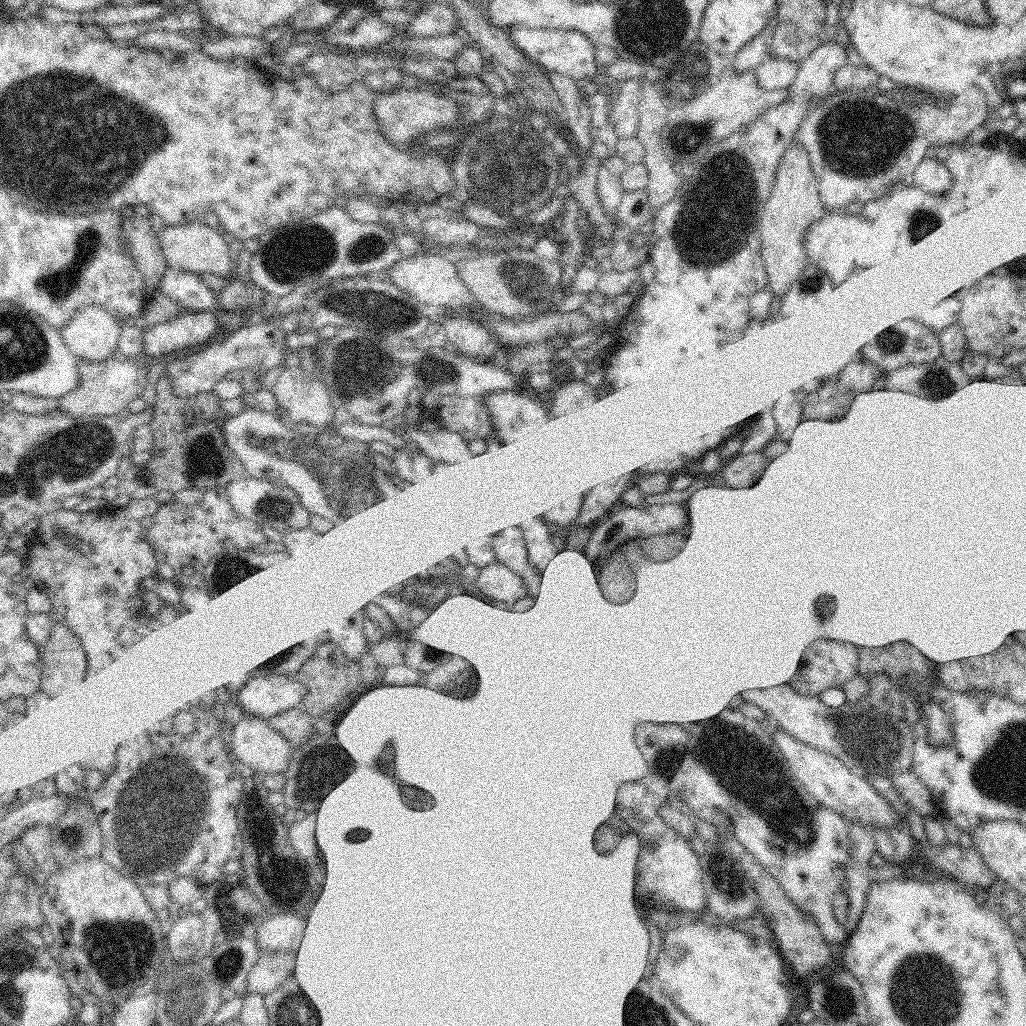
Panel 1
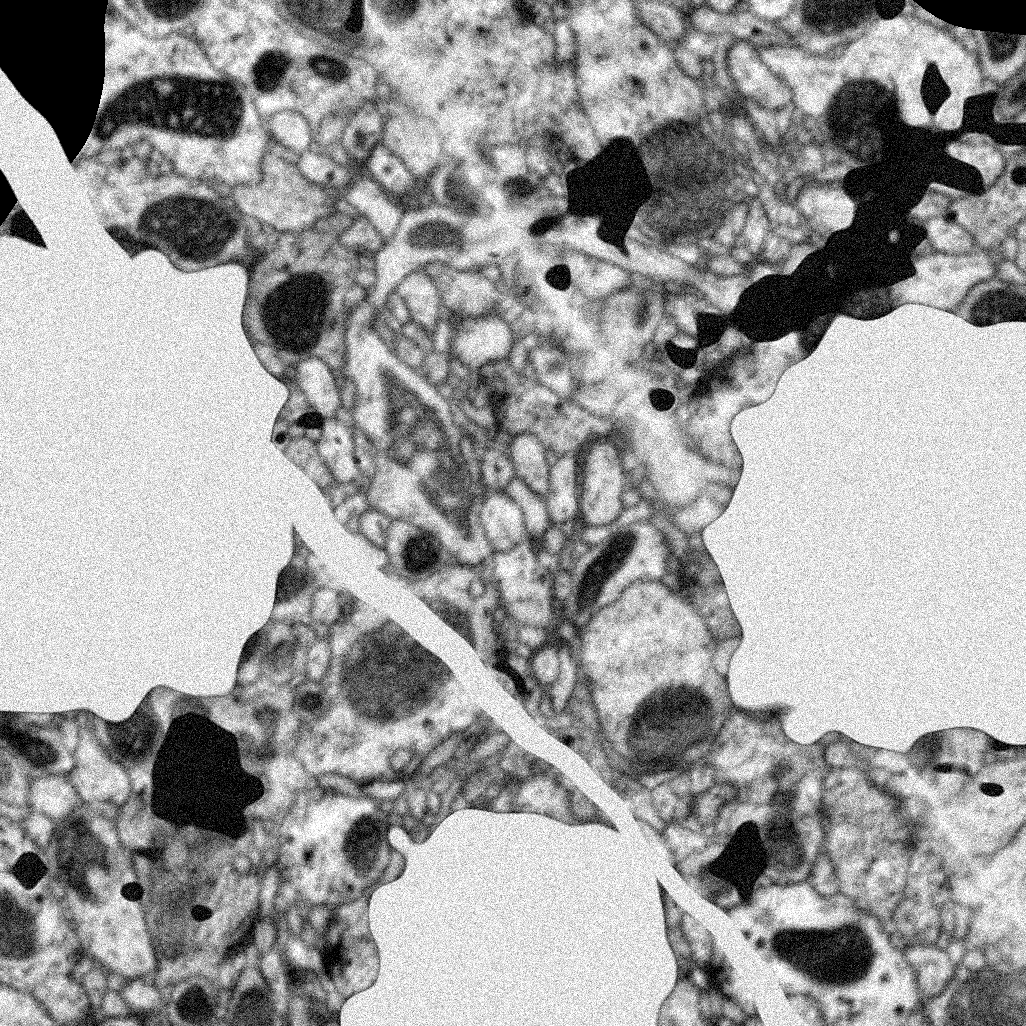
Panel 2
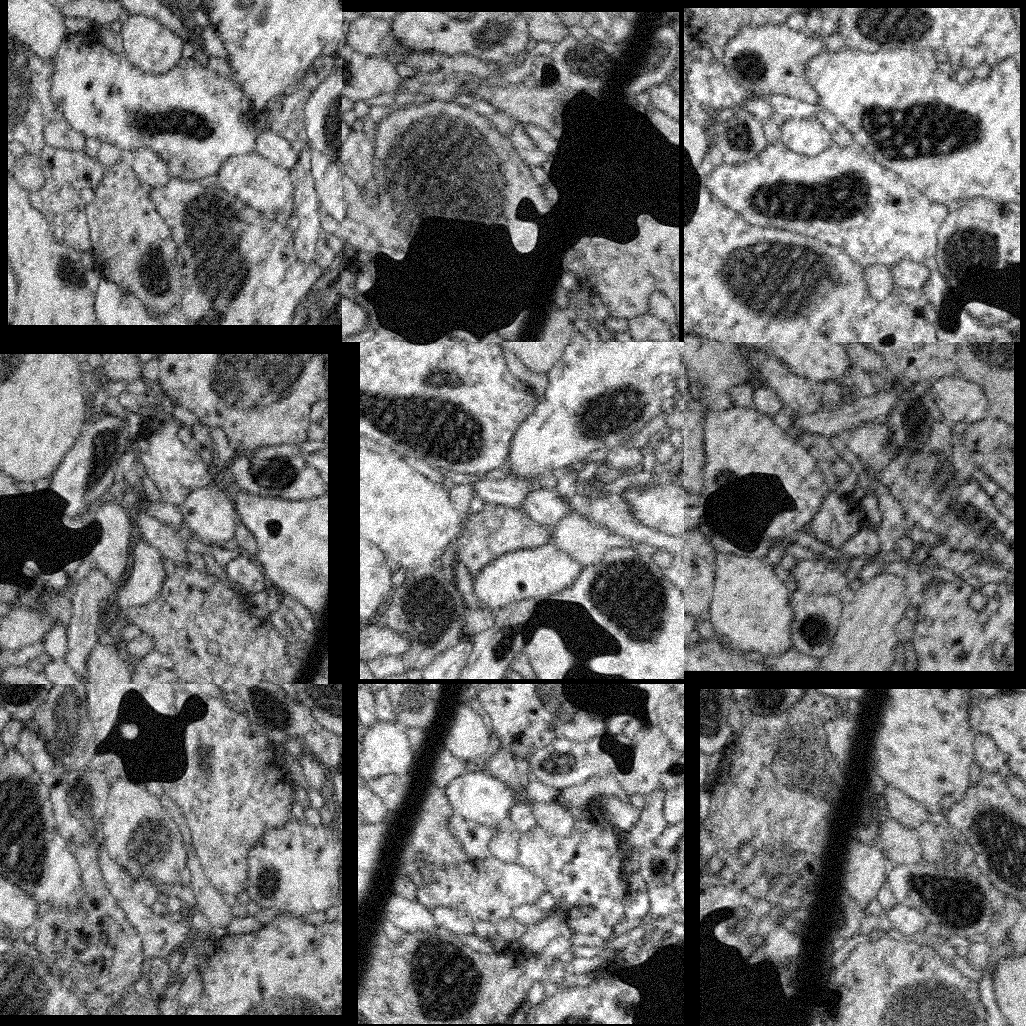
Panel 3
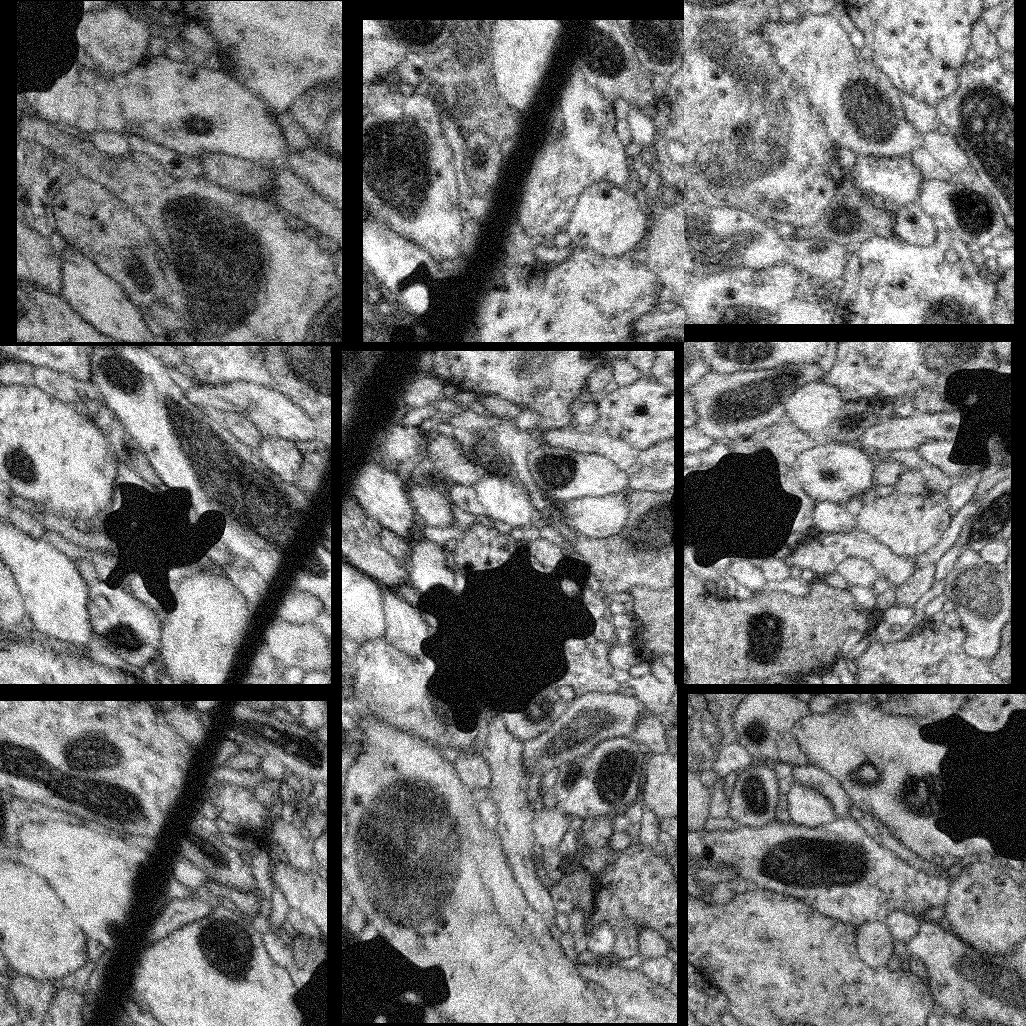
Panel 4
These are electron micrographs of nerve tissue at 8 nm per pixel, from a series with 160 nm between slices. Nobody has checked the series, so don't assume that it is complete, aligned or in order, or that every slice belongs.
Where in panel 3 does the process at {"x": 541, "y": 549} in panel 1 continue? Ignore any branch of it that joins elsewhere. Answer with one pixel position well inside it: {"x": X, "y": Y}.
{"x": 147, "y": 577}

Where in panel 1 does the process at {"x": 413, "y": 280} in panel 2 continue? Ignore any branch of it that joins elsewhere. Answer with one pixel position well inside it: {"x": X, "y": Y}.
{"x": 306, "y": 400}

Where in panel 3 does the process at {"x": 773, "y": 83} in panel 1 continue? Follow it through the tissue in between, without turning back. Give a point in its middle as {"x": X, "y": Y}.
{"x": 545, "y": 507}

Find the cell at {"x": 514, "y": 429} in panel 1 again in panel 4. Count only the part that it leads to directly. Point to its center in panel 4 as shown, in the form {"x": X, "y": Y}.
{"x": 379, "y": 492}

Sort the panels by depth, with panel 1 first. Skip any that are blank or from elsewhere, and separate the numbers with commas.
1, 2, 3, 4

